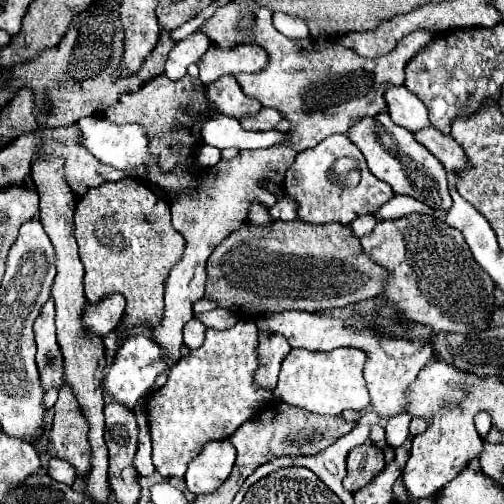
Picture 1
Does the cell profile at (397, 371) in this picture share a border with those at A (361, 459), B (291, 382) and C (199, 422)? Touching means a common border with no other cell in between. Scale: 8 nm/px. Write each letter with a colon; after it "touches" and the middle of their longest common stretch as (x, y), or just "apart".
A: apart
B: touches (352, 347)
C: touches (256, 326)

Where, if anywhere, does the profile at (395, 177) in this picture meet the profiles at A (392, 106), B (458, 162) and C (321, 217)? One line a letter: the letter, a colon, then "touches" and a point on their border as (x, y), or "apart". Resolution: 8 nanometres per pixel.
A: touches (399, 124)
B: touches (430, 152)
C: touches (367, 165)

